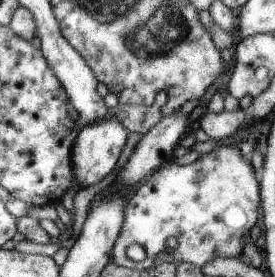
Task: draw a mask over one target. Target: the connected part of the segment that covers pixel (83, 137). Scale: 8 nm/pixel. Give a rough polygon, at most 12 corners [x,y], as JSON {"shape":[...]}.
{"shape":[[112,114],[79,129],[72,163],[86,189],[112,173],[129,133]]}

